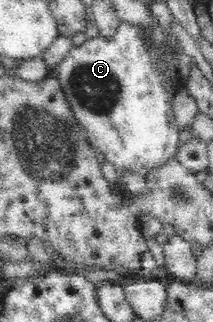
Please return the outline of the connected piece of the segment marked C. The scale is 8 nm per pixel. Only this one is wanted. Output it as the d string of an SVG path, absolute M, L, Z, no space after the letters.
M122 22L111 39L98 36L96 38L86 39L79 46L72 45L63 61L59 63L55 69L55 75L62 85L62 90L65 92L67 100L69 100L69 105L71 106L72 112L75 114L75 119L85 128L85 132L87 132L88 142L91 147L95 147L95 149L101 151L107 162L113 163L116 173L119 176L123 175L125 171L131 171L133 174L145 176L147 173L151 173L151 169L155 169L156 166L163 166L165 162L175 158L176 150L178 149L177 142L180 130L175 122L175 113L171 106L171 101L173 101L175 97L173 84L171 84L171 80L169 80L167 76L163 76L163 74L157 72L155 63L157 63L157 56L155 56L155 52L151 50L151 46L145 42L141 28Z

